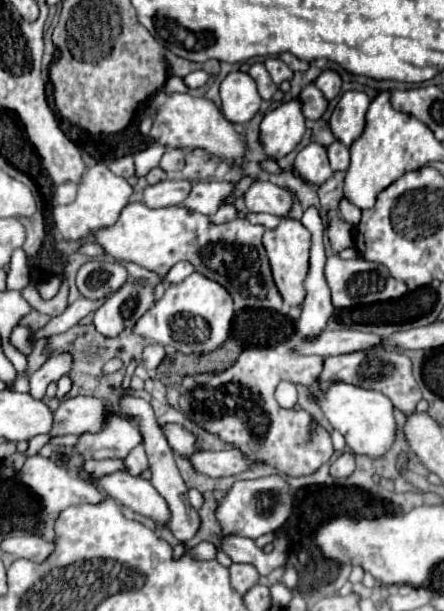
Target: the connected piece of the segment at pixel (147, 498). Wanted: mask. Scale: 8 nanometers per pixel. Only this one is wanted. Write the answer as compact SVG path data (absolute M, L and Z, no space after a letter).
M76 471L76 475L82 477L84 481L92 481L108 497L134 509L140 515L154 519L158 525L162 525L162 527L168 525L168 519L170 519L168 505L158 495L158 491L152 487L150 481L132 477L126 471L114 471L114 475L102 475L102 479L90 479L90 475L86 475L86 471Z

